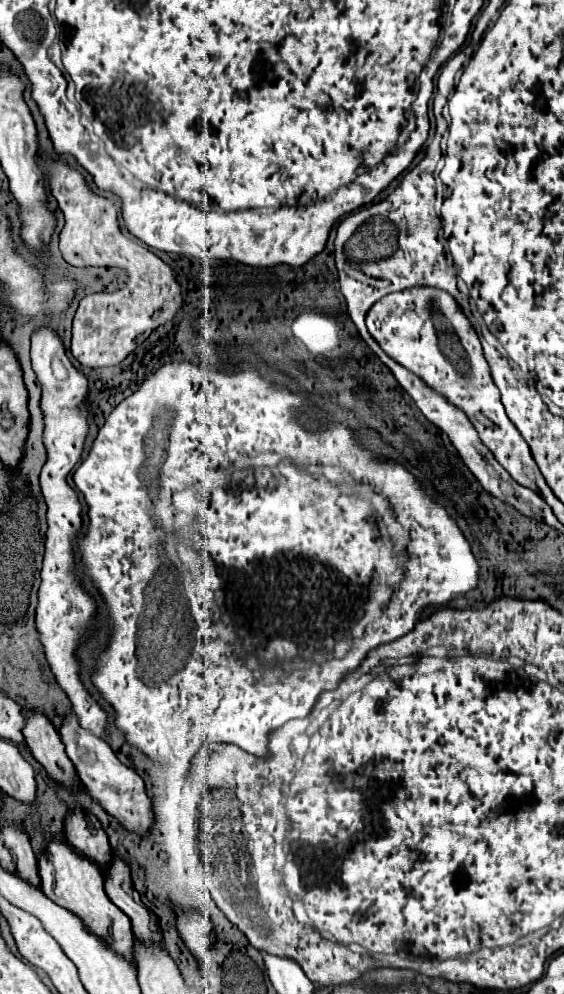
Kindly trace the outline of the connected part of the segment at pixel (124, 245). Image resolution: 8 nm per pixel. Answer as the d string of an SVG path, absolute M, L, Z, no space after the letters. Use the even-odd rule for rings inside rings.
M50 160L46 162L46 170L52 174L50 190L66 220L60 232L60 252L64 260L72 266L122 266L128 272L126 288L113 293L89 294L80 300L72 328L72 356L82 366L120 364L154 328L174 316L180 300L180 286L168 264L154 256L146 246L120 232L118 206L114 206L112 198L94 194L84 178L68 168L66 162Z

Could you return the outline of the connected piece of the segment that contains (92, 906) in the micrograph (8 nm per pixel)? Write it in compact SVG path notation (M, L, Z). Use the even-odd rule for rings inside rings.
M54 838L46 844L46 850L38 856L38 872L42 878L42 892L48 898L52 898L52 902L74 912L84 922L90 934L104 938L104 942L108 942L108 946L116 954L120 954L124 960L136 966L136 960L132 954L134 934L130 930L130 918L116 904L110 902L110 898L104 892L104 878L100 870L92 866L92 862L84 862L84 858L80 858L78 854L72 854L64 838Z

